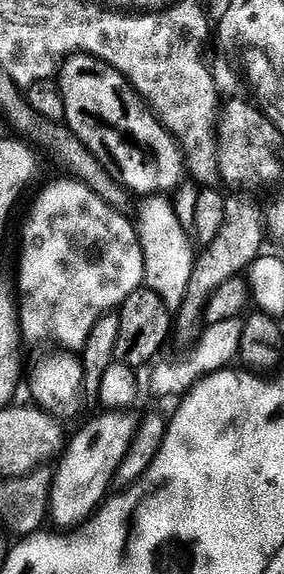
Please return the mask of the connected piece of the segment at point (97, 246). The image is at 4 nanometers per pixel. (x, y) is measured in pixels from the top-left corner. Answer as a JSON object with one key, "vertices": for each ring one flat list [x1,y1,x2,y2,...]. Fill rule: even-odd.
{"vertices":[[63,179,56,181,53,185,45,187,42,195,36,201,36,206,32,209,32,214,28,217,28,222,24,225,24,238,20,241,20,257,18,256,18,296,20,299,20,331,25,338,33,337,36,341,57,341,57,346,68,351,80,351,88,336,94,331,98,319,106,313,119,310,121,303,145,284,143,249,140,246,140,239,137,233,137,226,125,214,118,212,112,206,108,206,102,198,89,189,80,181]]}

